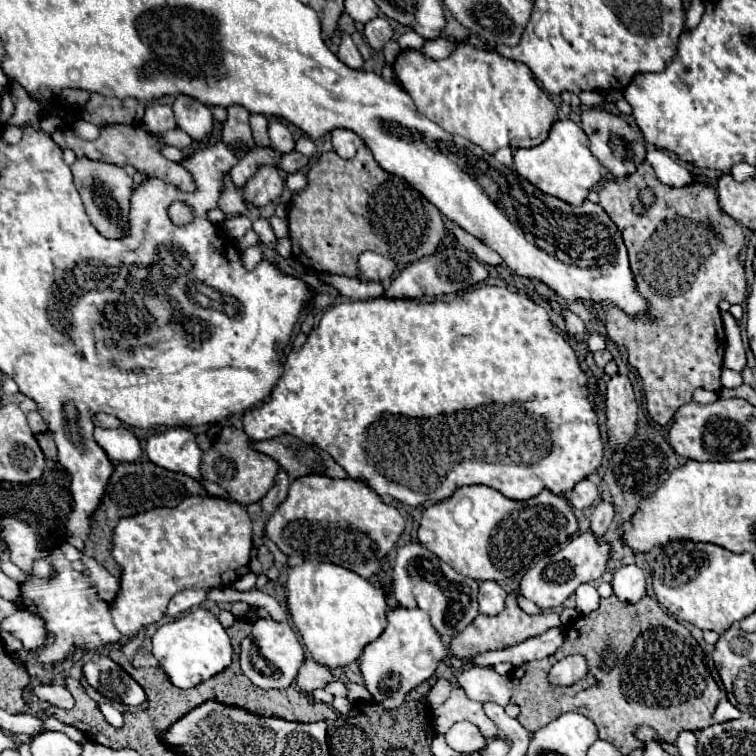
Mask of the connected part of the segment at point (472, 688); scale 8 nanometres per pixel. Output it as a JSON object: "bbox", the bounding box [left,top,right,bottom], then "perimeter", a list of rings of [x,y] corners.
{"bbox":[456,666,512,706],"perimeter":[[[468,666],[456,676],[462,690],[470,700],[476,702],[496,702],[506,706],[512,696],[512,682],[506,676],[500,676],[488,666]]]}

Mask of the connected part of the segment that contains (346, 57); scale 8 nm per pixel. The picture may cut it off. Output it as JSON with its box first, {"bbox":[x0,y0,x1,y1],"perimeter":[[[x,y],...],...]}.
{"bbox":[338,32,364,70],"perimeter":[[[340,32],[340,34],[342,34],[342,42],[340,42],[338,58],[340,58],[346,66],[350,66],[350,68],[354,68],[354,70],[360,70],[362,64],[364,64],[364,58],[360,56],[360,52],[358,52],[356,44],[352,42],[350,34],[348,34],[348,32]]]}

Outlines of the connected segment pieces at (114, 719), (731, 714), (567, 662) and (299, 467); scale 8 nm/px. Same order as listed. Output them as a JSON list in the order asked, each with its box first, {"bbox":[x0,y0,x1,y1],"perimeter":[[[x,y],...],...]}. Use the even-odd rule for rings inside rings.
[{"bbox":[100,702,124,728],"perimeter":[[[110,702],[100,704],[100,712],[104,714],[104,718],[106,718],[106,722],[108,722],[110,726],[114,726],[114,728],[122,728],[122,726],[124,726],[124,718],[122,718],[122,714],[120,714]]]},{"bbox":[714,694,742,722],"perimeter":[[[722,694],[720,702],[718,702],[716,710],[714,710],[714,720],[716,720],[716,722],[728,722],[728,720],[734,720],[734,718],[740,718],[740,716],[742,716],[742,712],[736,710],[736,708],[728,702],[726,694]]]},{"bbox":[550,656,586,686],"perimeter":[[[568,656],[556,662],[550,670],[550,682],[558,686],[572,686],[586,676],[586,660],[582,656]]]},{"bbox":[250,434,346,478],"perimeter":[[[290,434],[276,436],[264,442],[252,440],[250,446],[280,462],[280,466],[292,478],[300,478],[306,474],[326,474],[332,478],[346,478],[346,472],[334,462],[334,458],[328,452],[308,446]]]}]

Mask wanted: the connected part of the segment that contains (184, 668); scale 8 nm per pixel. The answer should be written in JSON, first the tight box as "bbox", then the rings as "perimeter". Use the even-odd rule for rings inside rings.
{"bbox":[152,608,232,688],"perimeter":[[[196,608],[182,618],[162,624],[152,636],[152,654],[166,670],[170,682],[178,688],[194,688],[200,682],[222,672],[232,660],[232,646],[224,626],[204,608]]]}

